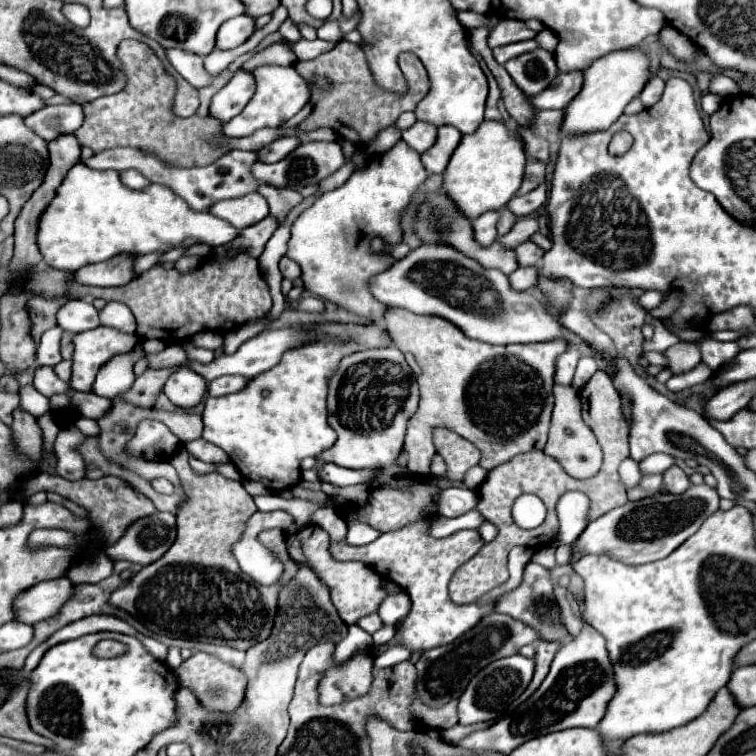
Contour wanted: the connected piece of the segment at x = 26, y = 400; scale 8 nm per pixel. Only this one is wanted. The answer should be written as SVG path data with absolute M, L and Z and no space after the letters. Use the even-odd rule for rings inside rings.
M24 386L20 388L20 408L34 418L40 418L50 410L50 398L40 394L34 386Z

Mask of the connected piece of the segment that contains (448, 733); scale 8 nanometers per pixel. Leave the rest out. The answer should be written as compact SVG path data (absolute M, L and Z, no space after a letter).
M456 724L456 726L448 728L448 730L442 730L442 738L444 738L446 742L450 742L450 744L458 744L458 742L464 740L468 734L472 734L472 732L476 732L476 730L484 730L484 728L488 728L488 726L490 726L490 724L474 724L474 726Z

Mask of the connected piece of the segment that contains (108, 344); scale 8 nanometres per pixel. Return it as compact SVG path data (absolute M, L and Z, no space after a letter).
M106 326L74 334L74 366L70 386L80 392L90 392L100 366L118 354L132 352L136 342L134 334L120 334L118 330Z

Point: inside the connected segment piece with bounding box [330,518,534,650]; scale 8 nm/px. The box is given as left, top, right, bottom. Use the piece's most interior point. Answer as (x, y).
(422, 566)

